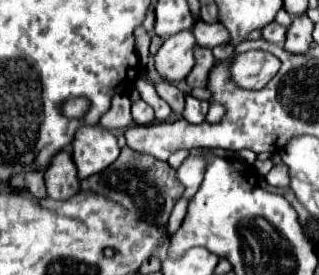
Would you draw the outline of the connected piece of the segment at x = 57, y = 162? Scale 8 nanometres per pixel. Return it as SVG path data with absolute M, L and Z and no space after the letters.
M60 150L52 158L52 164L48 166L44 178L46 178L48 196L56 200L66 200L68 196L74 196L78 192L80 180L78 180L70 150Z

